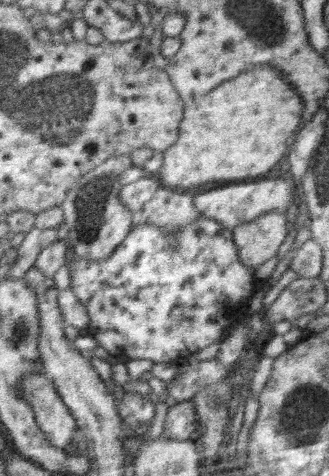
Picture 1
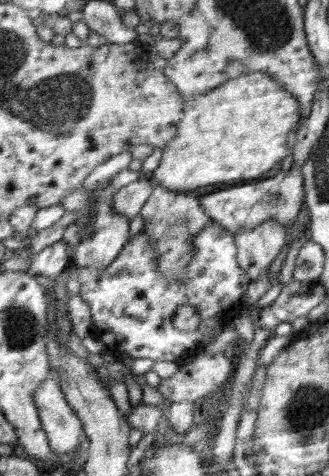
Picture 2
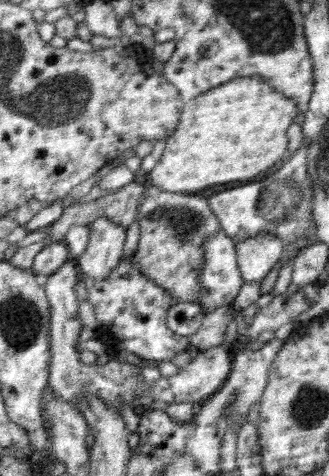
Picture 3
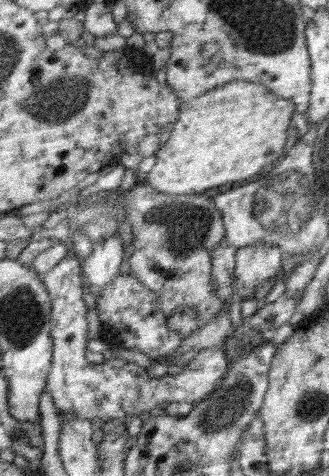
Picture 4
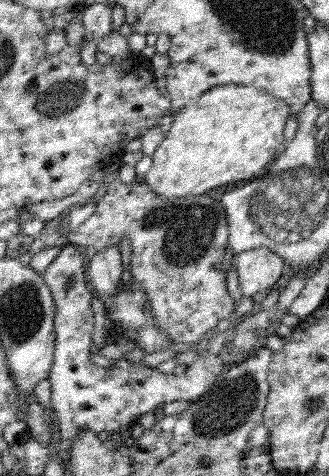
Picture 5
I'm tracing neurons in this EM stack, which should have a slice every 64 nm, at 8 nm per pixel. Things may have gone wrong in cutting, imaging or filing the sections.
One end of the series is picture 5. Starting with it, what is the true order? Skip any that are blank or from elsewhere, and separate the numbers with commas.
5, 4, 3, 2, 1

